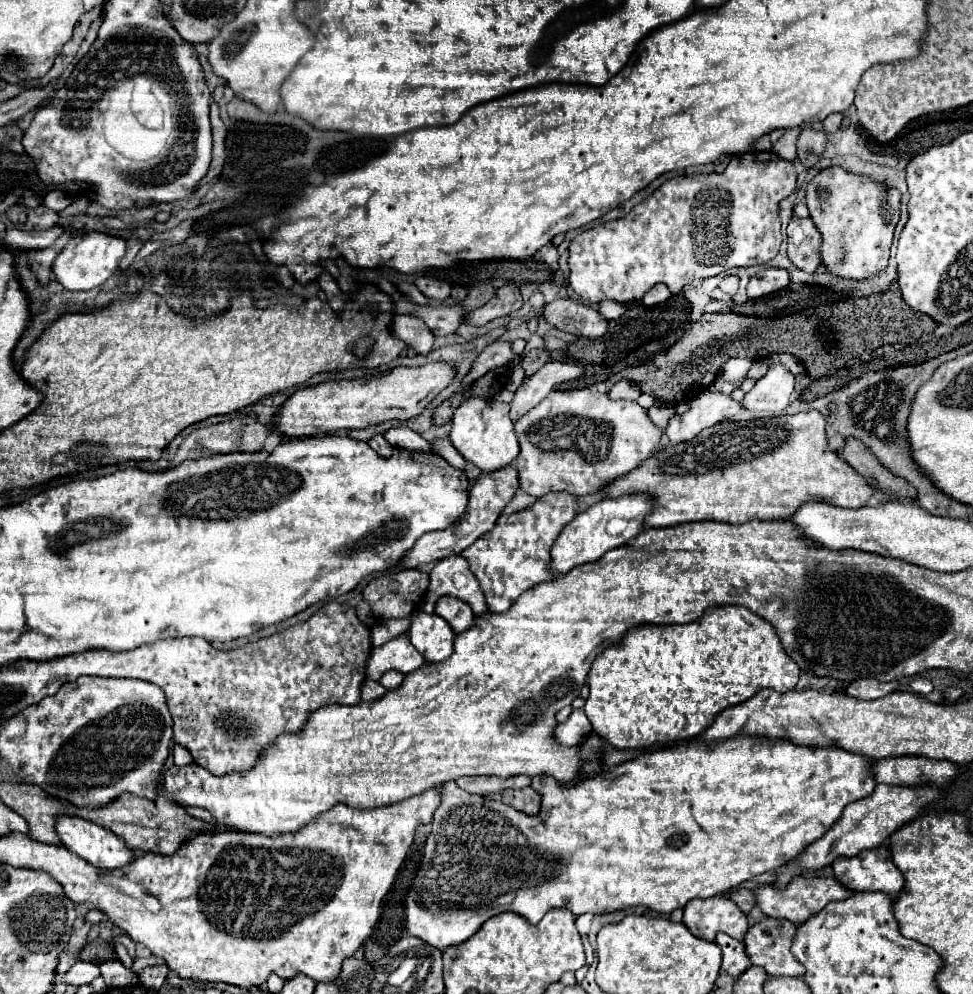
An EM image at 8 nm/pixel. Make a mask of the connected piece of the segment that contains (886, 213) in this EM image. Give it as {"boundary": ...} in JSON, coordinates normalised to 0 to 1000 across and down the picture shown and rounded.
{"boundary":[[[851,168],[830,184],[828,206],[845,236],[845,265],[853,275],[888,281],[913,267],[917,234],[925,218],[925,194],[921,190],[909,190],[865,168]]]}

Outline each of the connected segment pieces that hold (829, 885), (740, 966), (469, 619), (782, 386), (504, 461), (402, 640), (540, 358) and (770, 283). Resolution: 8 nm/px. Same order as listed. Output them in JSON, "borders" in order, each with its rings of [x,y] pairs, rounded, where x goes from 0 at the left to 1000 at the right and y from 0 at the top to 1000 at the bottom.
{"borders":[[[[826,880],[816,882],[806,894],[795,892],[795,888],[785,888],[785,890],[779,890],[775,894],[775,898],[777,898],[777,904],[779,904],[777,910],[789,923],[812,925],[818,931],[822,931],[824,927],[828,927],[830,923],[835,923],[837,919],[841,919],[843,914],[847,914],[853,906],[861,906],[861,904],[874,902],[874,896],[867,890],[863,890],[857,882],[849,884],[849,882],[826,882]]],[[[738,941],[736,949],[742,953],[742,977],[758,983],[771,973],[771,965],[767,965],[767,953],[763,947],[750,945],[748,941]]],[[[456,599],[448,605],[446,617],[452,619],[454,623],[458,623],[462,627],[462,631],[467,633],[467,637],[481,635],[489,623],[481,607],[477,607],[471,601],[462,601],[462,599]]],[[[793,367],[789,375],[777,383],[775,391],[767,395],[765,409],[773,413],[804,413],[812,405],[816,393],[816,377],[802,367]]],[[[483,399],[479,401],[465,420],[465,434],[462,434],[462,444],[465,448],[473,454],[473,458],[489,468],[495,474],[510,474],[514,470],[524,468],[532,456],[532,444],[528,438],[528,426],[522,420],[524,407],[514,405],[508,401],[493,401],[493,399]]],[[[413,637],[403,645],[399,645],[397,649],[388,651],[388,655],[382,655],[376,671],[376,683],[388,685],[391,679],[401,673],[407,673],[417,679],[430,673],[434,667],[436,667],[436,661],[425,653],[419,637]]],[[[549,351],[549,353],[545,353],[536,359],[534,366],[540,373],[540,379],[544,379],[563,363],[565,363],[565,353]]],[[[789,269],[783,271],[781,275],[777,275],[771,285],[769,285],[769,299],[779,301],[785,297],[791,297],[800,291],[806,291],[808,287],[812,287],[812,275],[810,271],[802,271],[802,269]]]]}

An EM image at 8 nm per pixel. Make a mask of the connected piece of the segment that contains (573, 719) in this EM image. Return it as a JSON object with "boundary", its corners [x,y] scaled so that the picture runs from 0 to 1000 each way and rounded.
{"boundary":[[[590,713],[588,719],[584,721],[584,725],[571,731],[571,741],[573,741],[573,747],[578,747],[578,749],[598,747],[604,741],[604,737],[608,737],[608,729],[606,729],[600,713]]]}

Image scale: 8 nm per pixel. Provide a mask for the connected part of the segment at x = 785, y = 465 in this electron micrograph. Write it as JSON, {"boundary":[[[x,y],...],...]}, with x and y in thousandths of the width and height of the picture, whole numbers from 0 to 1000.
{"boundary":[[[837,411],[791,422],[742,424],[715,438],[711,444],[689,448],[672,456],[658,470],[627,486],[623,494],[625,500],[650,494],[670,496],[674,512],[664,520],[664,530],[689,530],[709,524],[742,524],[750,528],[763,528],[773,522],[795,524],[814,518],[824,506],[835,502],[861,510],[888,510],[900,496],[898,490],[890,490],[890,482],[886,482],[882,474],[863,462],[859,454],[851,452],[847,418]]]}

